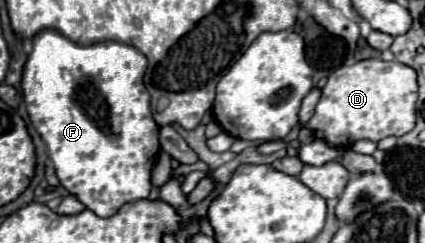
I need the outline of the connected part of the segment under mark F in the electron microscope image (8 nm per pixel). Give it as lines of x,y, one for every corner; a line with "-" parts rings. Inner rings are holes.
43,30
33,38
33,54
25,64
23,100
35,130
47,144
57,178
69,194
101,218
113,216
123,204
147,198
151,192
151,168
159,154
159,126
153,120
149,92
143,84
145,70
147,58
129,44
97,42
81,46
55,30

